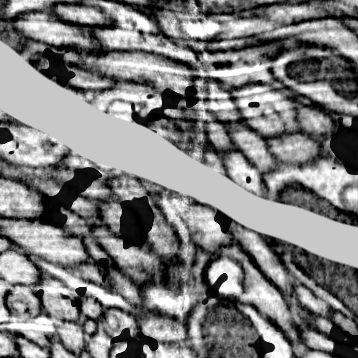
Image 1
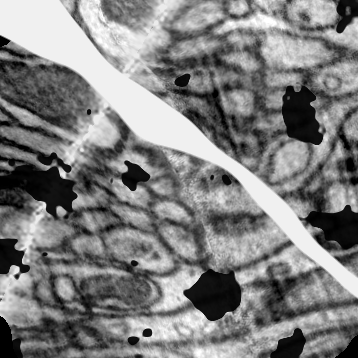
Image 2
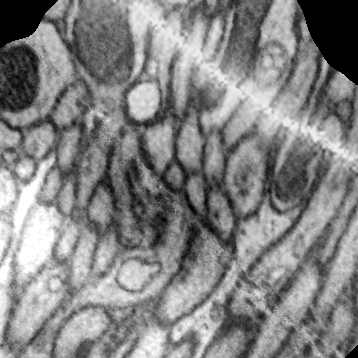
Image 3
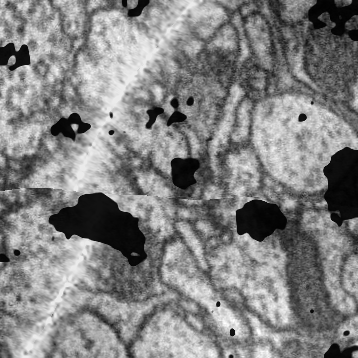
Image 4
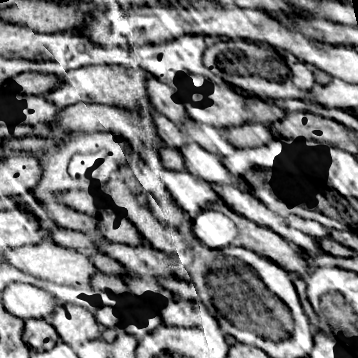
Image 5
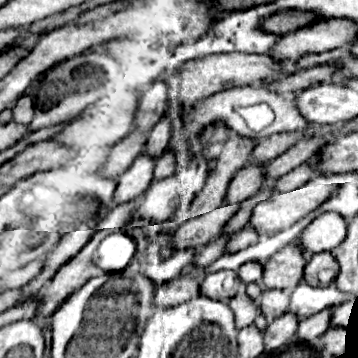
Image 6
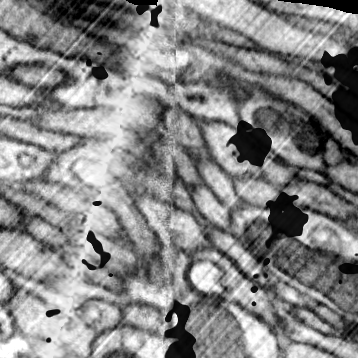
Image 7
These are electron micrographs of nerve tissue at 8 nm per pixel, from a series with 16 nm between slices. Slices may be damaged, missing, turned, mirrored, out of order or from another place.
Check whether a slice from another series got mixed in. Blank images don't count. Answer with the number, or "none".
4

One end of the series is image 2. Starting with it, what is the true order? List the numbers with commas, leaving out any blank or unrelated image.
2, 3, 5, 6, 1, 7

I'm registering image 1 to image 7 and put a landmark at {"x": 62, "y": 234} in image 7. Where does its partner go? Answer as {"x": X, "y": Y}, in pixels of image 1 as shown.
{"x": 82, "y": 220}

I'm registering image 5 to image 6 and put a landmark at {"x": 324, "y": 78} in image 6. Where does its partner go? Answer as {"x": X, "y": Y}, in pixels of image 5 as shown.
{"x": 9, "y": 149}

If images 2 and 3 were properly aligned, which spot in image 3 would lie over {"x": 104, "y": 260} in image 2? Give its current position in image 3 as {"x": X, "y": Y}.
{"x": 276, "y": 143}

